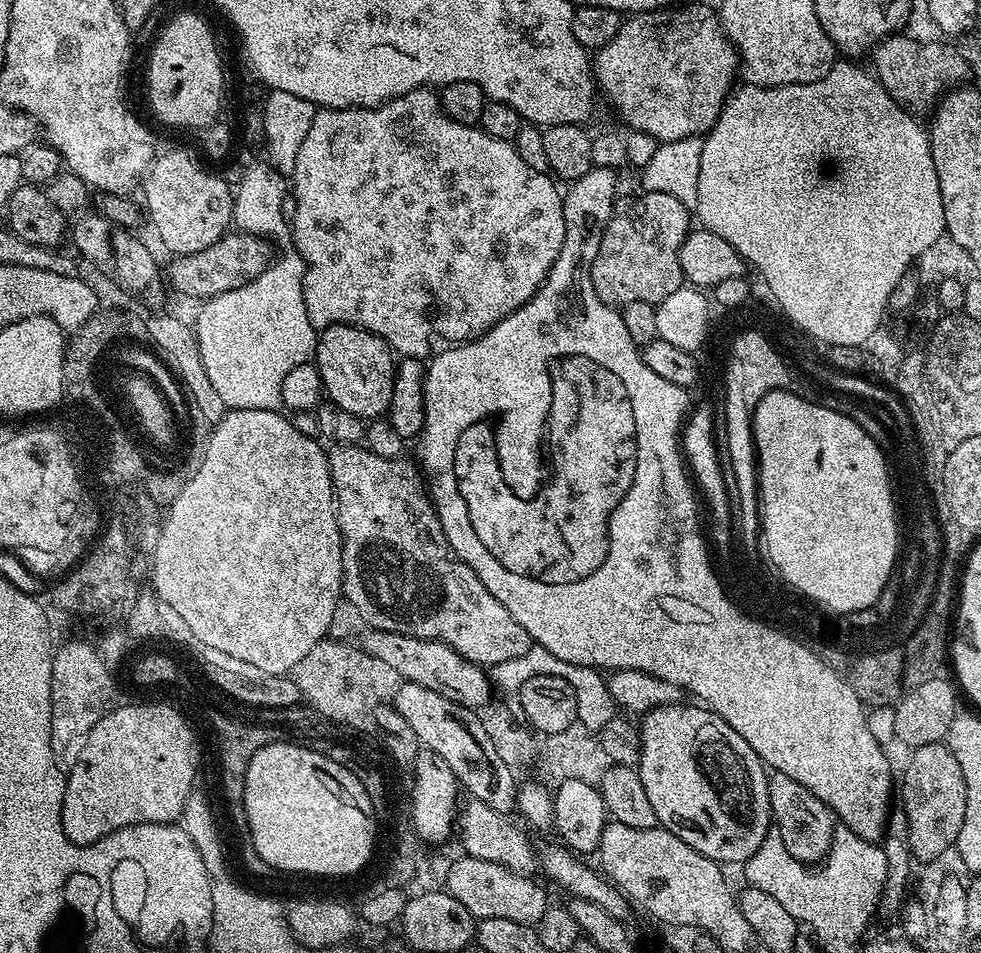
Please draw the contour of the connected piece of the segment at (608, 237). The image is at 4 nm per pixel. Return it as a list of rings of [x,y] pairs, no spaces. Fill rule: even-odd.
[[[641,191],[641,196],[621,195],[602,234],[602,246],[592,263],[592,281],[602,302],[623,306],[630,302],[658,305],[684,283],[680,247],[689,234],[690,209],[670,194]]]

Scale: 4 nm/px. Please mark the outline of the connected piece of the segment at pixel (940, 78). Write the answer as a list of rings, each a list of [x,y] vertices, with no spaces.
[[[893,34],[881,40],[871,49],[871,67],[880,85],[890,93],[897,102],[913,114],[931,113],[937,101],[937,92],[947,84],[955,83],[964,76],[964,64],[959,57],[952,55],[948,48],[937,47],[936,38],[927,41],[915,40],[905,34]]]

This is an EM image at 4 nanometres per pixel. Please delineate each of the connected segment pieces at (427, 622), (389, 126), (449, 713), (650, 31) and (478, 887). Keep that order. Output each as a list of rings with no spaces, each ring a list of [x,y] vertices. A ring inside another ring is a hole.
[[[341,444],[333,447],[328,452],[328,465],[332,475],[332,485],[336,491],[336,517],[340,523],[340,537],[344,539],[344,553],[342,554],[344,587],[342,596],[347,603],[349,600],[360,611],[360,616],[365,620],[365,625],[368,628],[397,632],[423,640],[441,640],[443,644],[449,644],[454,651],[462,654],[462,658],[481,666],[495,666],[502,662],[510,662],[510,658],[522,658],[522,654],[526,654],[526,650],[533,647],[533,642],[526,634],[526,630],[522,630],[522,626],[518,626],[518,622],[514,622],[514,618],[510,618],[506,606],[502,606],[502,602],[498,602],[498,598],[494,598],[494,594],[490,594],[490,590],[486,590],[486,586],[482,586],[478,574],[474,574],[474,570],[470,570],[470,566],[463,564],[453,554],[450,542],[442,530],[442,522],[438,518],[436,507],[432,505],[432,497],[426,491],[422,473],[413,461],[411,464],[408,458],[398,460],[378,458],[378,454],[371,452],[367,446]]]
[[[431,87],[410,90],[398,98],[379,104],[376,108],[320,108],[313,114],[313,122],[310,123],[310,130],[298,149],[297,162],[290,175],[290,193],[297,199],[298,210],[290,224],[290,244],[296,249],[296,253],[304,259],[304,285],[302,286],[302,298],[306,298],[306,314],[310,314],[310,322],[316,329],[323,330],[335,324],[352,324],[355,328],[365,328],[368,332],[378,334],[392,349],[393,353],[400,358],[411,358],[414,360],[427,361],[433,354],[441,351],[445,346],[453,344],[467,344],[469,340],[476,340],[482,334],[486,334],[502,318],[506,318],[514,310],[521,308],[534,293],[544,285],[544,279],[548,277],[550,266],[559,260],[562,242],[566,238],[566,218],[564,217],[564,198],[557,181],[548,172],[539,173],[532,170],[519,156],[517,145],[511,140],[491,137],[490,134],[475,124],[463,124],[454,118],[450,118],[440,107],[439,95]]]
[[[404,682],[397,692],[396,709],[406,718],[411,729],[417,734],[421,745],[427,751],[438,754],[450,770],[454,770],[461,789],[471,799],[486,802],[490,810],[511,813],[516,807],[518,779],[513,765],[498,755],[494,742],[490,740],[475,711],[421,684]],[[469,792],[469,793],[468,793]]]
[[[688,4],[685,8],[675,8],[669,6],[666,8],[657,8],[654,12],[637,12],[629,15],[627,19],[621,23],[619,30],[605,45],[595,50],[591,57],[592,75],[596,78],[596,87],[599,95],[604,96],[610,103],[616,107],[616,112],[633,128],[636,132],[641,132],[644,136],[653,136],[656,142],[674,142],[682,138],[690,138],[691,136],[703,137],[716,124],[716,120],[720,117],[720,112],[724,108],[729,96],[734,91],[734,85],[738,80],[738,57],[736,48],[728,41],[728,36],[724,32],[723,26],[720,25],[720,17],[717,9],[712,8],[708,4]]]
[[[461,855],[459,859],[448,868],[446,891],[458,898],[476,920],[510,918],[510,922],[535,925],[550,906],[547,894],[535,884],[532,876],[523,876],[498,862],[486,862],[482,858]]]

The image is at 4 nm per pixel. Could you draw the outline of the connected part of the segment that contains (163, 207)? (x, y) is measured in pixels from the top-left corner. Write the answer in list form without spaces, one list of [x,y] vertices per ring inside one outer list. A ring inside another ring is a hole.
[[[180,148],[161,151],[157,155],[142,181],[142,192],[143,188],[147,219],[152,219],[157,238],[173,257],[198,254],[198,250],[214,246],[214,242],[222,239],[233,223],[234,192],[230,184],[228,188],[222,177],[207,172],[190,153]]]

